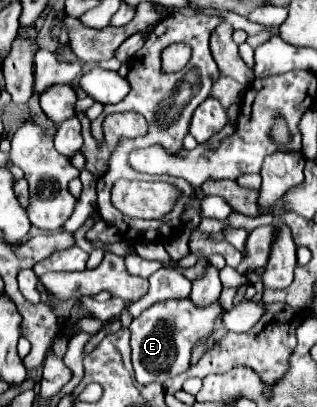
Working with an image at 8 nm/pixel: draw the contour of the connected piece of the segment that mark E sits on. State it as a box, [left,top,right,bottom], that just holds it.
[130,297,222,385]

